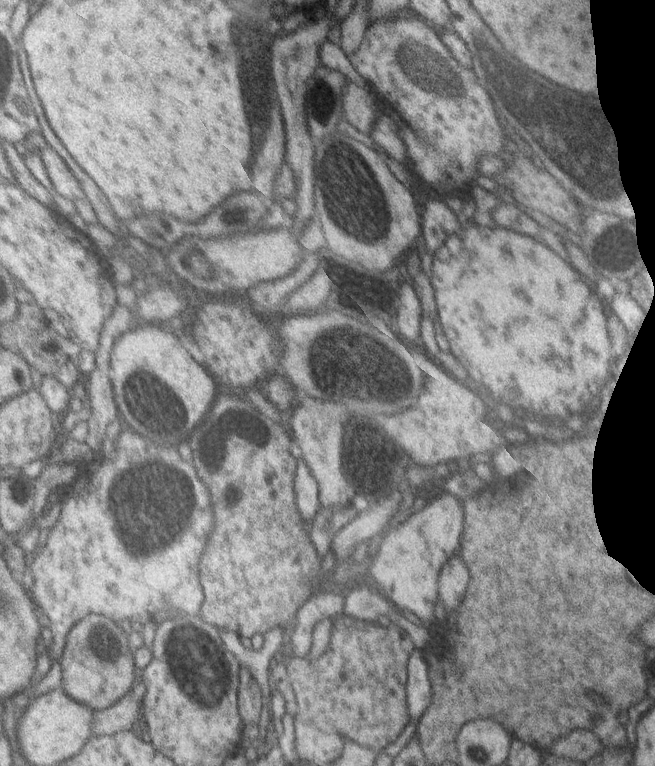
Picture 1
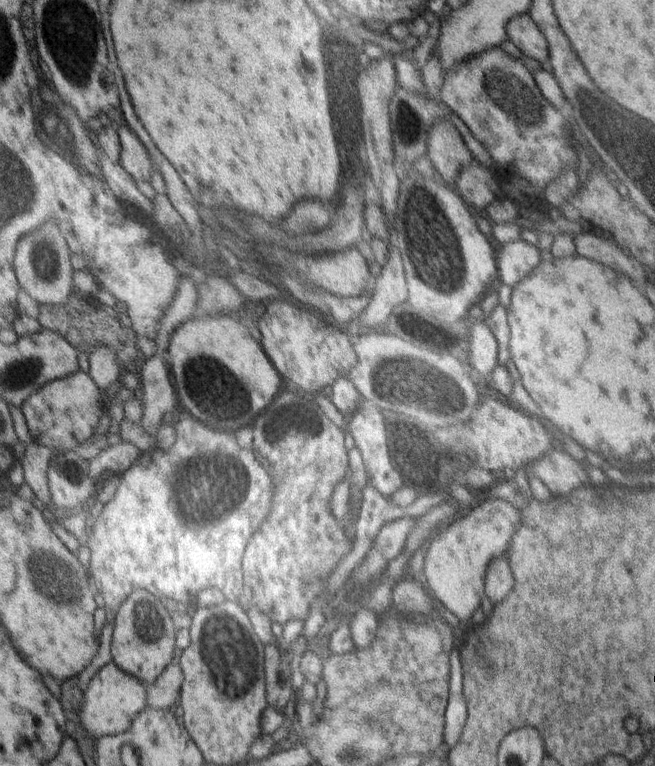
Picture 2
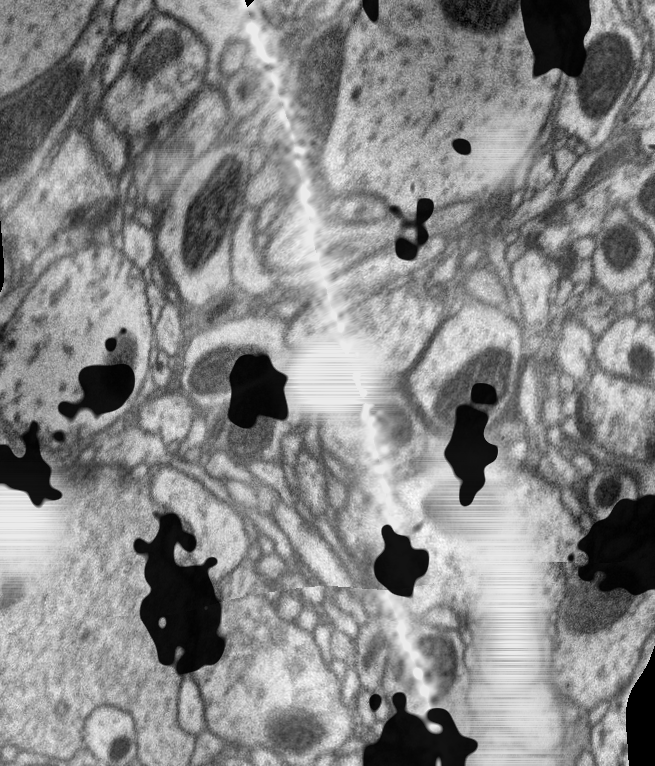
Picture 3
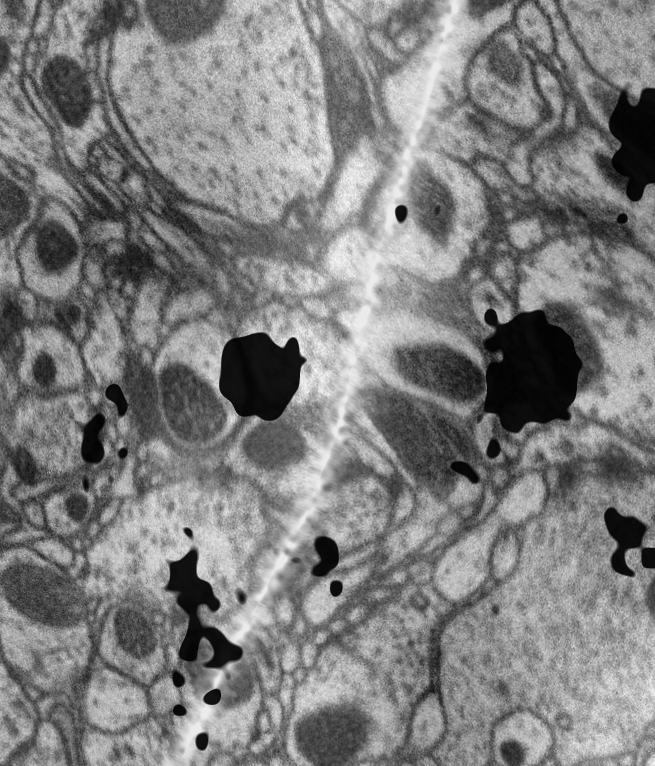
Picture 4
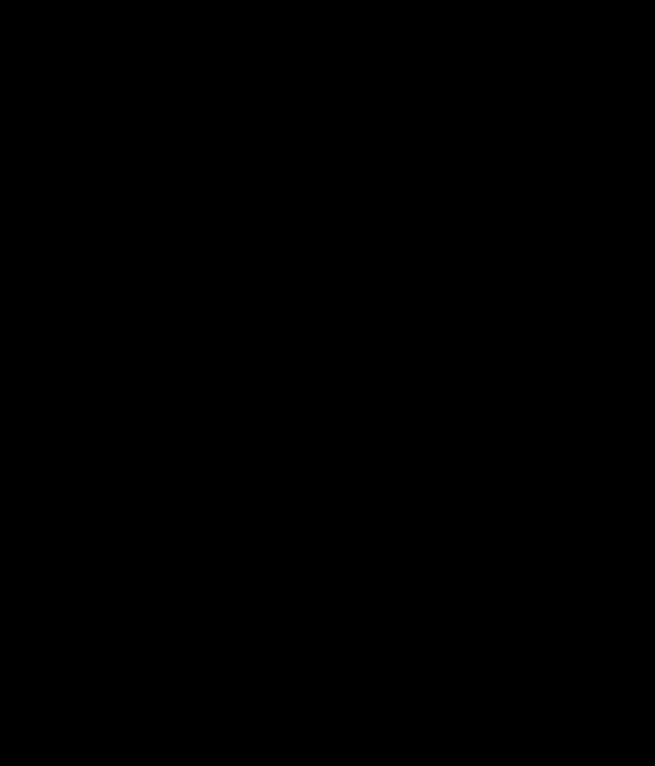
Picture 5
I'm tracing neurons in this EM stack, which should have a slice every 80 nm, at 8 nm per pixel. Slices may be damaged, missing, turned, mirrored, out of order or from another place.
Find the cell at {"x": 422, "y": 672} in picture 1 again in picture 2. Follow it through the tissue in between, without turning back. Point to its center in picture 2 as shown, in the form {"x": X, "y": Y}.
{"x": 456, "y": 713}

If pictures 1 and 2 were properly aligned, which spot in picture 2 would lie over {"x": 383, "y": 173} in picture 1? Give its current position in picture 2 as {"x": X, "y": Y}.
{"x": 464, "y": 220}

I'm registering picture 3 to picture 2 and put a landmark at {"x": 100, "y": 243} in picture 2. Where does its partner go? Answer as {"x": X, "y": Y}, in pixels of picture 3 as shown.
{"x": 570, "y": 239}

